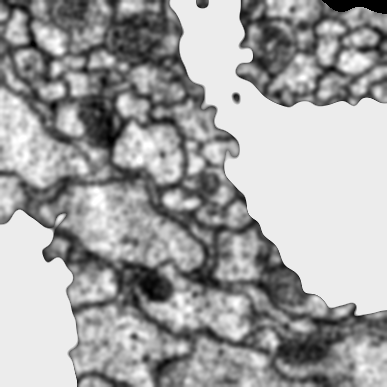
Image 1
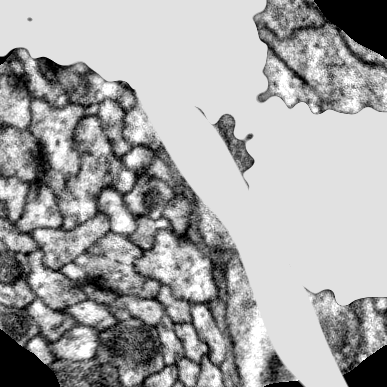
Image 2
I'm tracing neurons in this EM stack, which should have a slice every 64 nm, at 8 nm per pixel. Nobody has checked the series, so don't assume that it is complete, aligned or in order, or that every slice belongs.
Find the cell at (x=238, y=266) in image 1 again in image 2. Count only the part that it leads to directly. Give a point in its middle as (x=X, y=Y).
(x=143, y=123)

